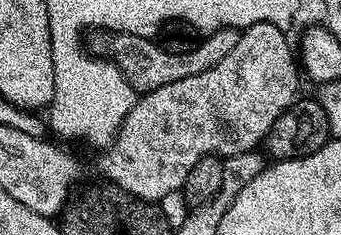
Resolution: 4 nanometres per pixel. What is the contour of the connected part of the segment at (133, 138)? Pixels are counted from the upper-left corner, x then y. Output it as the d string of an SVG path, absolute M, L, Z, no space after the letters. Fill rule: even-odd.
M272 23L247 25L241 30L236 47L216 67L141 94L114 136L114 144L105 150L105 180L142 201L158 203L173 189L181 190L188 171L200 159L225 159L257 150L265 142L272 123L299 96L300 65L295 50L290 50L289 39L282 33L283 26Z

